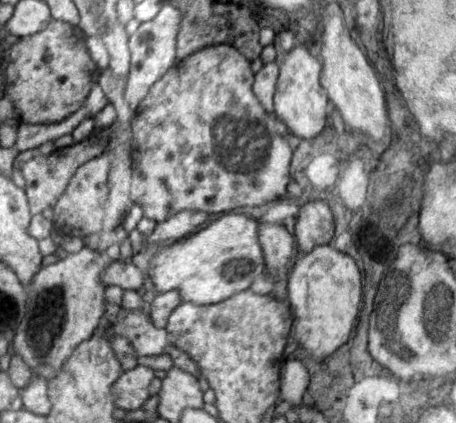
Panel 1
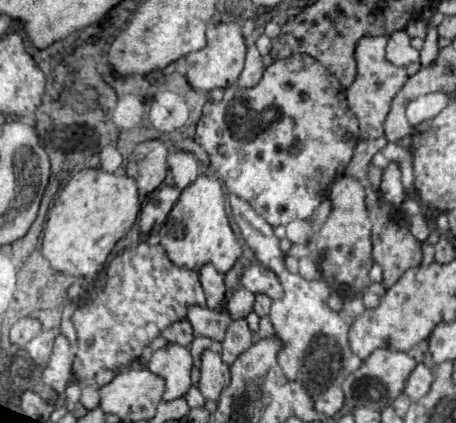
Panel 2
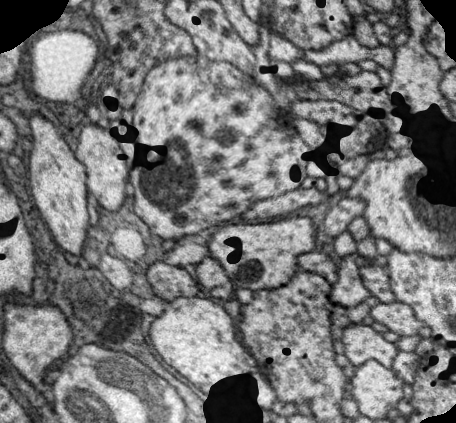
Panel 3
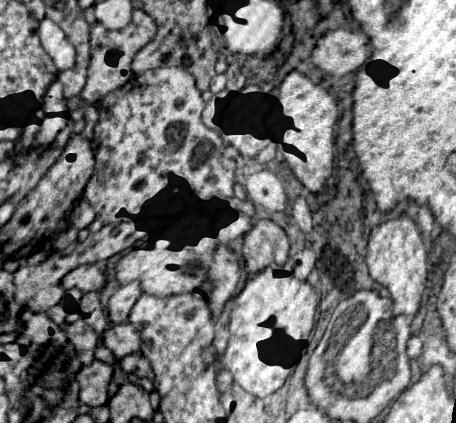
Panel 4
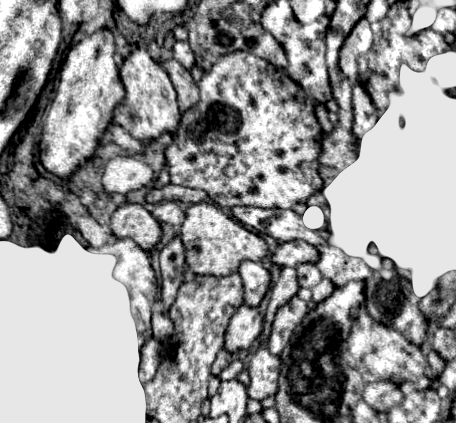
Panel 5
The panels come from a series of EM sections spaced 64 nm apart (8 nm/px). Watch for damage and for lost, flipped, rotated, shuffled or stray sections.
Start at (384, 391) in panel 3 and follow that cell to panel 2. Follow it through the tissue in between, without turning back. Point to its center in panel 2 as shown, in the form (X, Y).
(132, 399)

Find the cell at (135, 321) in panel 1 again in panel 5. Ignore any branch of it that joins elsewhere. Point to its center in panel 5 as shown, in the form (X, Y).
(244, 329)

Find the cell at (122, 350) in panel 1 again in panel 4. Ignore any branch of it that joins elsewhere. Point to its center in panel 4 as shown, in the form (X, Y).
(81, 336)

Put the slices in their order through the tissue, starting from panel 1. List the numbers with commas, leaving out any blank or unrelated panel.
1, 3, 2, 4, 5

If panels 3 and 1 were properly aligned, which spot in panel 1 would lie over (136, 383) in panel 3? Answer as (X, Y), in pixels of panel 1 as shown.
(392, 311)

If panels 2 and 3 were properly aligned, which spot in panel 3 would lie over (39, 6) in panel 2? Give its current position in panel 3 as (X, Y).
(0, 284)

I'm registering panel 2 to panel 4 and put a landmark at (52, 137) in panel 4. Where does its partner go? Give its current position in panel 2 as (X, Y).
(385, 192)

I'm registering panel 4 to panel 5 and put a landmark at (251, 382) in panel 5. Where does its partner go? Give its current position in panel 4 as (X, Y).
(110, 391)

